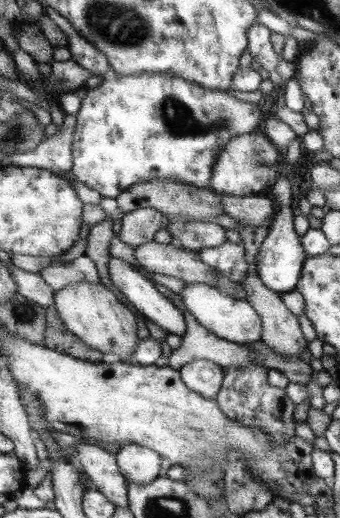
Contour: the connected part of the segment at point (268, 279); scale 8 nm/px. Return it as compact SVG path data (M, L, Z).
M277 175L276 181L273 181L272 189L270 189L269 197L277 209L277 214L268 230L268 235L259 247L255 268L260 281L263 281L263 284L274 293L281 294L295 289L295 285L299 283L303 261L308 255L303 250L301 240L292 228L293 212L290 209L290 184L285 176Z

